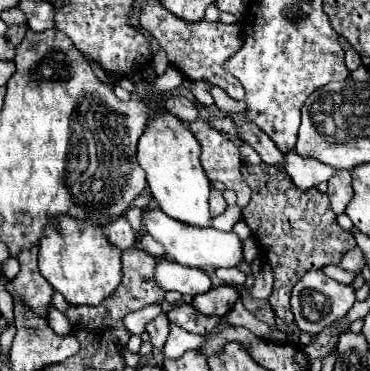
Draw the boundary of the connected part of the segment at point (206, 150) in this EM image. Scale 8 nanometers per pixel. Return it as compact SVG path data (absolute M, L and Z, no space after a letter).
M209 122L207 126L193 126L193 134L201 144L201 164L207 178L211 182L219 180L225 188L233 190L237 194L237 206L243 210L251 190L239 170L239 150L235 142L227 134L215 130Z

